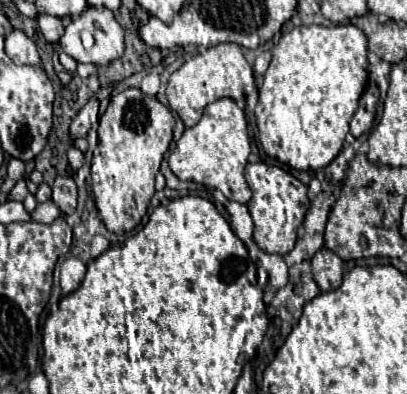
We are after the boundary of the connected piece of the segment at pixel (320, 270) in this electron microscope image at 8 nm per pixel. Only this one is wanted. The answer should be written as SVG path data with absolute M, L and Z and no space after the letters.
M322 248L314 254L312 272L322 292L334 292L340 288L344 278L344 260L334 252L330 252L328 248Z

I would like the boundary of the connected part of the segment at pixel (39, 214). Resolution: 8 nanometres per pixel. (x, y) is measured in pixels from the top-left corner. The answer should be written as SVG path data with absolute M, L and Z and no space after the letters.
M48 200L48 202L40 202L40 204L36 206L36 210L34 210L30 216L32 216L34 222L40 222L40 224L52 224L52 222L60 216L60 212L58 212L56 204L54 204L52 200Z

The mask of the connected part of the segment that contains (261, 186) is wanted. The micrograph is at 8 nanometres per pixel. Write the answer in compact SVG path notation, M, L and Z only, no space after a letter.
M254 162L246 166L246 182L252 190L252 198L248 202L248 210L252 214L252 220L256 224L254 228L254 242L260 250L268 254L286 254L290 248L294 248L298 238L298 228L304 222L304 216L308 212L310 200L306 196L308 188L294 178L290 172L270 166L264 162Z

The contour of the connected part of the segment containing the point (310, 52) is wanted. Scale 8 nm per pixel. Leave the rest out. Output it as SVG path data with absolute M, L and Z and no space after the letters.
M352 24L346 26L302 26L286 32L274 46L272 62L260 86L256 104L258 140L270 158L288 164L294 170L318 170L328 166L342 150L348 124L358 108L360 94L368 80L366 36Z

